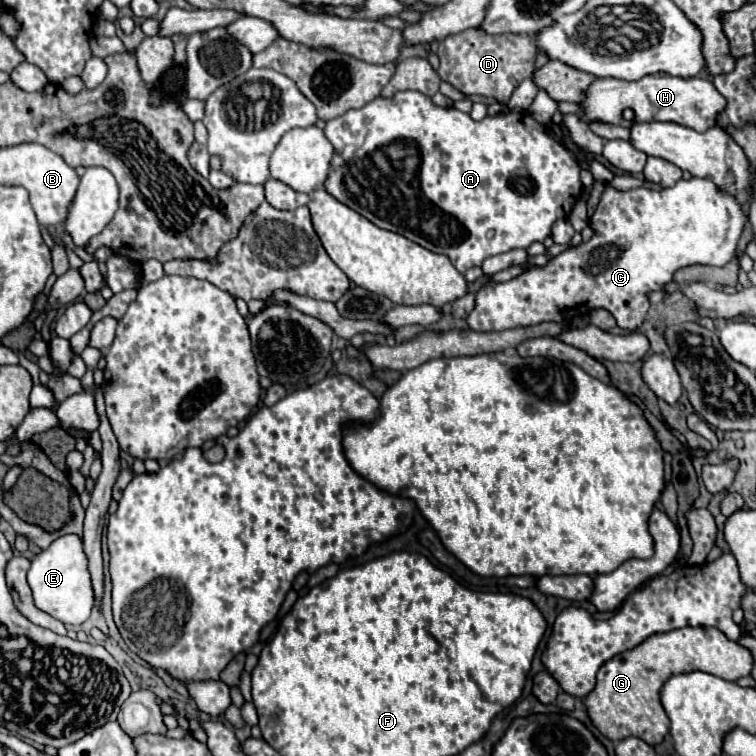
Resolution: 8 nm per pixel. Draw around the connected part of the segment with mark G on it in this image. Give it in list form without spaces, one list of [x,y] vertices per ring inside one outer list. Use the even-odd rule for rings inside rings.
[[[679,628],[671,632],[651,634],[633,650],[621,652],[607,660],[597,672],[595,688],[583,698],[593,726],[613,742],[635,736],[655,746],[669,732],[669,718],[659,700],[661,686],[671,674],[703,670],[723,680],[737,680],[751,674],[751,652],[737,642],[731,642],[715,628]]]

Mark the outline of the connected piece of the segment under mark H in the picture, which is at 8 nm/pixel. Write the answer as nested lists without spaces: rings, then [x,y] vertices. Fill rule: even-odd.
[[[649,74],[643,76],[637,82],[627,82],[627,80],[617,80],[617,78],[599,78],[587,88],[587,98],[581,104],[583,110],[583,120],[601,120],[617,126],[629,126],[621,118],[621,112],[625,108],[635,110],[635,116],[639,122],[651,122],[651,120],[661,120],[661,122],[679,122],[687,128],[693,130],[709,130],[717,124],[717,116],[725,110],[727,100],[717,92],[711,80],[695,76],[689,80],[671,76],[671,74]]]

